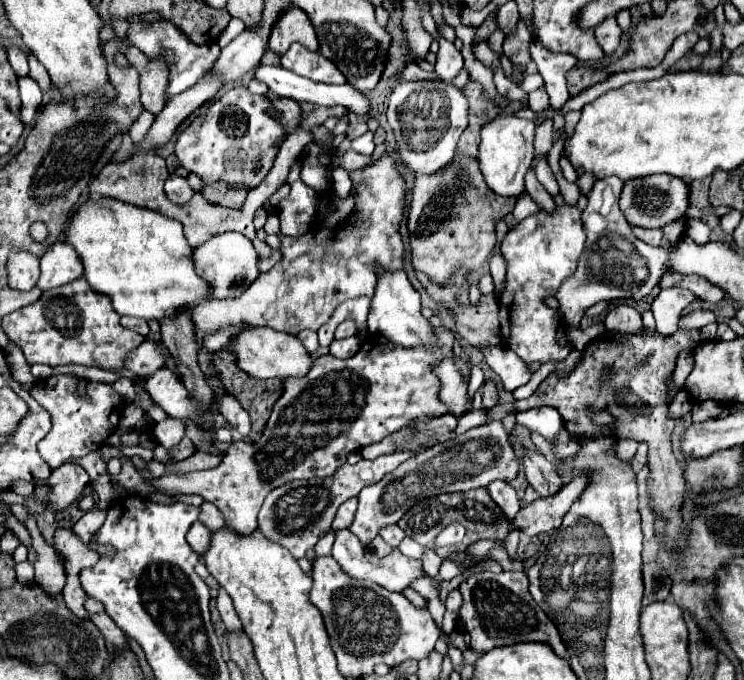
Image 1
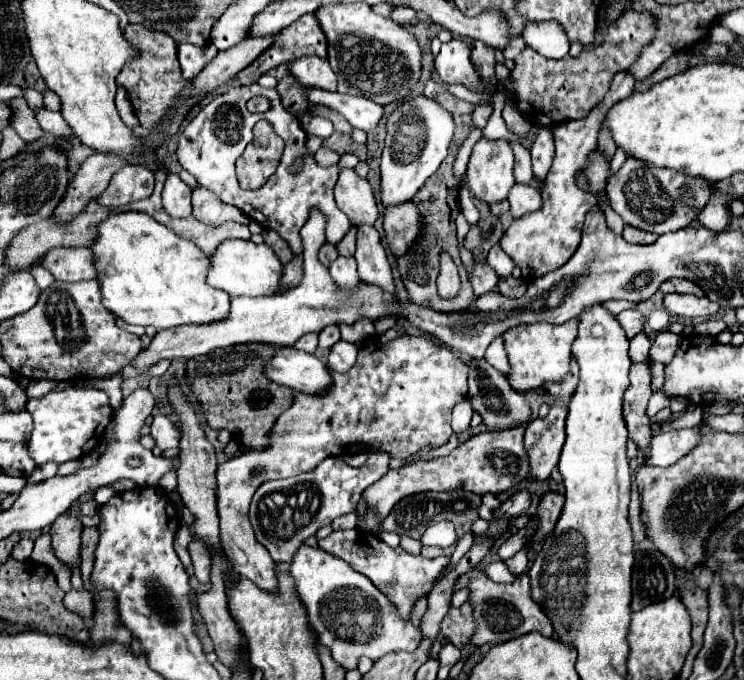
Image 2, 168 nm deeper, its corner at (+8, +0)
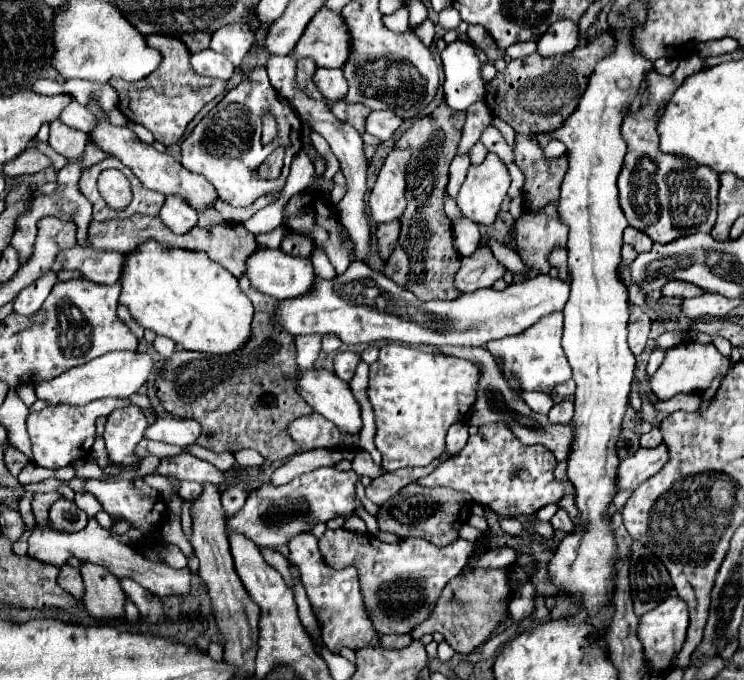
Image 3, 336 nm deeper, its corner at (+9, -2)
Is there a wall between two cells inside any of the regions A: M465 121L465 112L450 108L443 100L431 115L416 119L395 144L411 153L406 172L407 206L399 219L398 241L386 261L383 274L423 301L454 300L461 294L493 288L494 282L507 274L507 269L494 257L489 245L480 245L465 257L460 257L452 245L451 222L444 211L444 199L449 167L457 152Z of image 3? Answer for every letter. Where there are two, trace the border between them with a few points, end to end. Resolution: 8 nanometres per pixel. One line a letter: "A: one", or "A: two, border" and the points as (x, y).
A: two, border (461, 257), (459, 268), (454, 276), (455, 289), (461, 293)

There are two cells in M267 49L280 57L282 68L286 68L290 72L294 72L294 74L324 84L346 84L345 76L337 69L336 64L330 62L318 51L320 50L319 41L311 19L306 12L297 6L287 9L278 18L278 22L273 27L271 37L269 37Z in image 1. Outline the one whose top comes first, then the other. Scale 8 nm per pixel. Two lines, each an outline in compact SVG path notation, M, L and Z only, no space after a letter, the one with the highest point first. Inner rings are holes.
M297 6L287 9L278 18L278 22L273 27L271 37L269 37L267 49L280 57L287 52L293 43L301 44L311 51L320 50L317 34L311 19L306 12Z
M293 43L285 54L280 56L282 68L324 84L346 84L345 76L319 51L311 51L298 43Z

